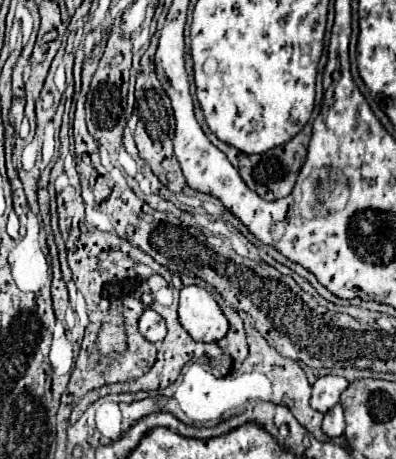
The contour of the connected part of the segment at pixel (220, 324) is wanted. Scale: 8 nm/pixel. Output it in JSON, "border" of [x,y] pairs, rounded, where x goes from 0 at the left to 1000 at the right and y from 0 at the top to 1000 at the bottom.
{"border":[[[470,623],[455,632],[449,688],[460,715],[495,745],[551,745],[581,715],[540,645],[505,623]]]}

